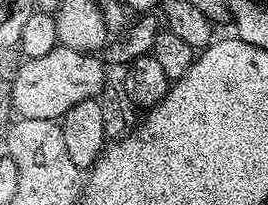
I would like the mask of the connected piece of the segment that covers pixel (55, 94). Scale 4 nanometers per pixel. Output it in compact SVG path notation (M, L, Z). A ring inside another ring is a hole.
M60 46L51 50L51 54L43 54L43 58L35 58L29 61L29 66L25 68L25 98L19 98L22 111L25 115L21 118L43 118L44 120L60 121L61 117L75 106L75 102L83 102L97 98L106 86L107 76L105 76L106 61L100 55L91 52L80 52L70 48Z

